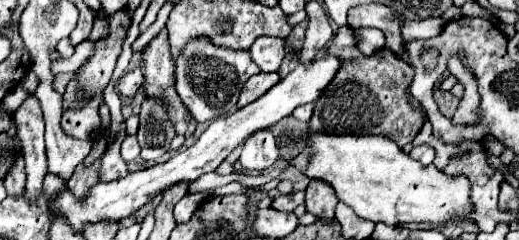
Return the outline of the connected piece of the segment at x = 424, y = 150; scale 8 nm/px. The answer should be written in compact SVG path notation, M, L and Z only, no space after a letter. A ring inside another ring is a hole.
M414 146L410 156L418 160L422 166L430 166L434 160L434 150L430 150L430 146Z

